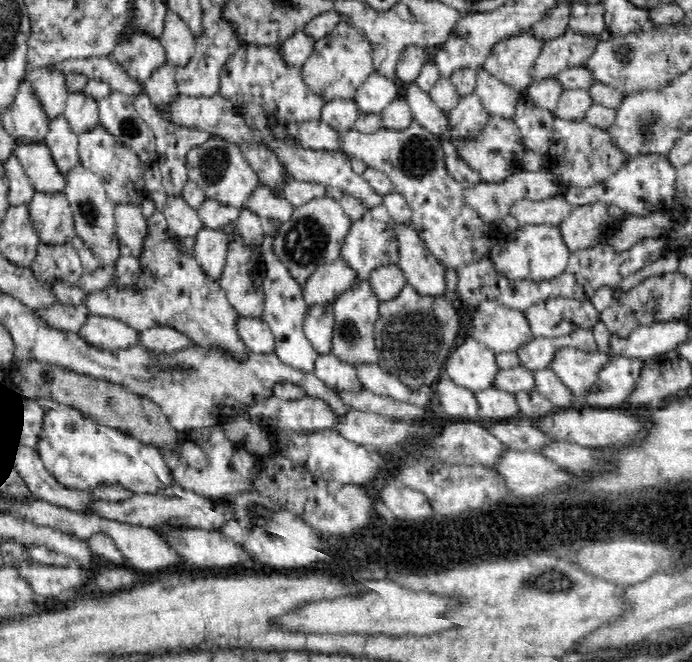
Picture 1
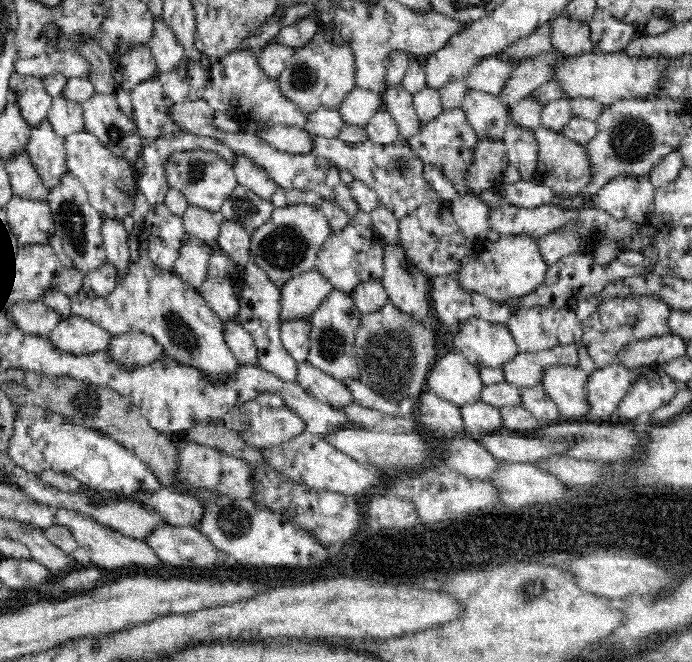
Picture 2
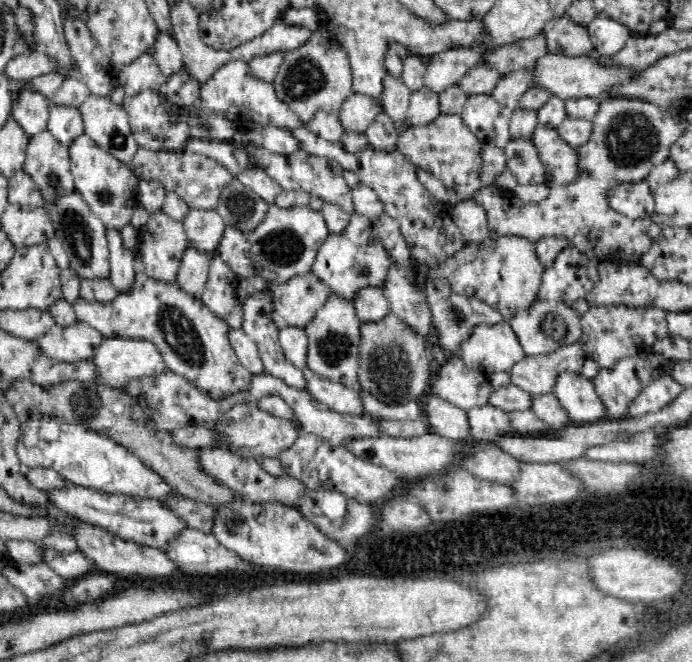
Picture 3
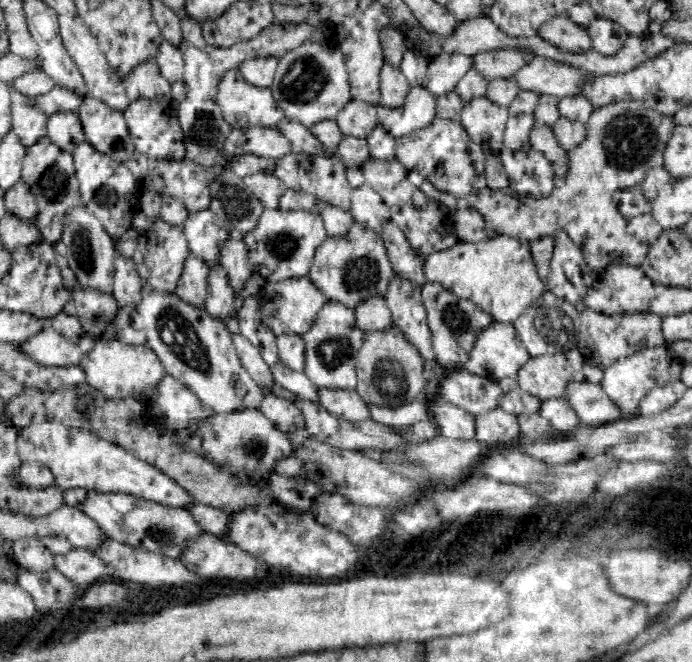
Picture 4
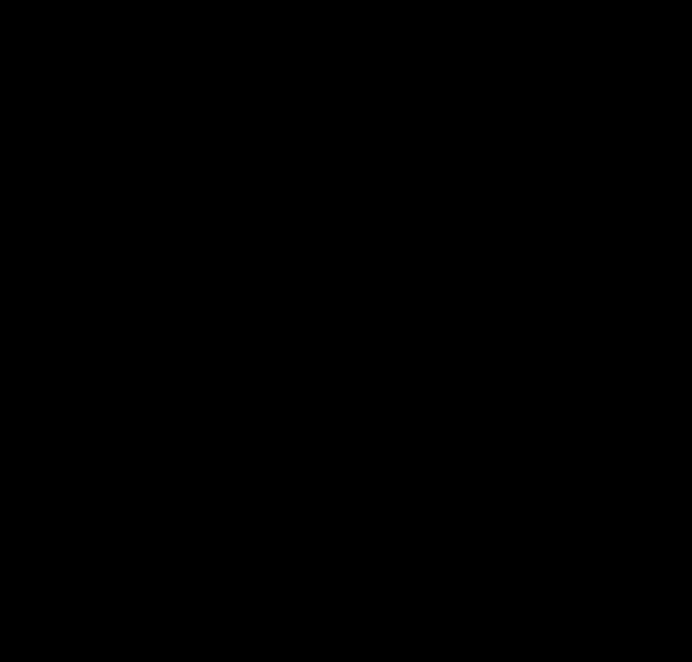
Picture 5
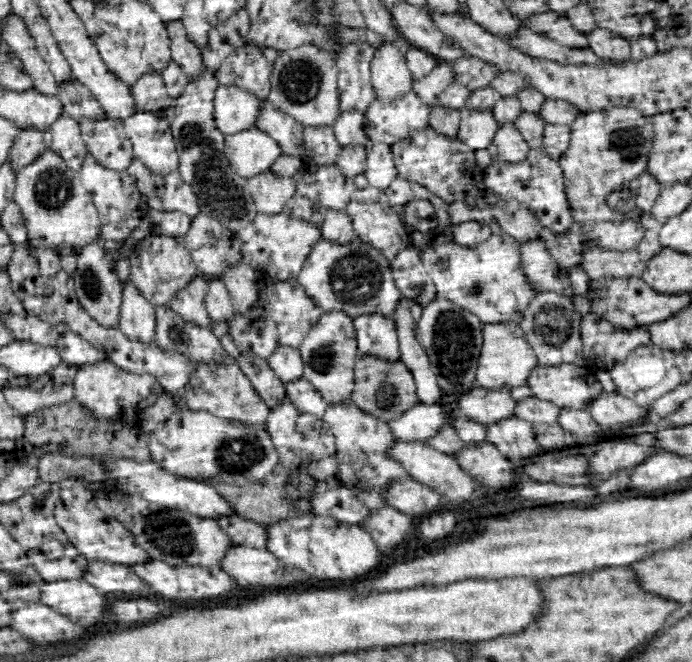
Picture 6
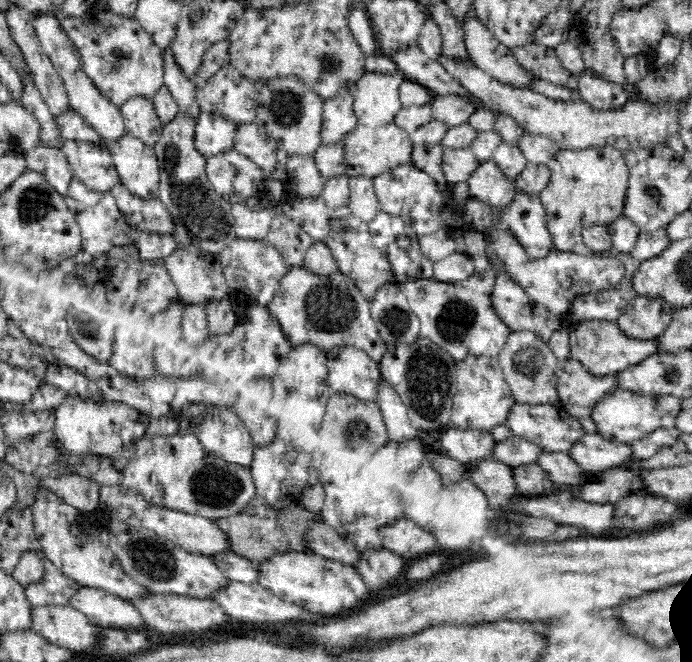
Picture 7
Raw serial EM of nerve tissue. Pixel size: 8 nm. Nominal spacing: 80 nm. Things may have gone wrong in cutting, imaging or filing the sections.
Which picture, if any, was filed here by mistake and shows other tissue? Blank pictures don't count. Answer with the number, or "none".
none

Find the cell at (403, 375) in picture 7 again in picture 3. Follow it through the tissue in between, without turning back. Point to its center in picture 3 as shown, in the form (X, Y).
(454, 317)

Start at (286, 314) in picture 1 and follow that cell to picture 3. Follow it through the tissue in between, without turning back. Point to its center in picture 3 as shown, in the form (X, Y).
(257, 325)

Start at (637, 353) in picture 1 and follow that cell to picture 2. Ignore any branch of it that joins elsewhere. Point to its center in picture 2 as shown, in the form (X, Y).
(659, 351)

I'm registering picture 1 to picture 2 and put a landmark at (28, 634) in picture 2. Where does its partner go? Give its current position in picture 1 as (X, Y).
(73, 645)

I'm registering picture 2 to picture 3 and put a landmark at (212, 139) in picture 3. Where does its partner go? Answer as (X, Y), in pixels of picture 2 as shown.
(212, 139)

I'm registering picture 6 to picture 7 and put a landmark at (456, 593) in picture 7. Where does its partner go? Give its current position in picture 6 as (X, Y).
(478, 552)

